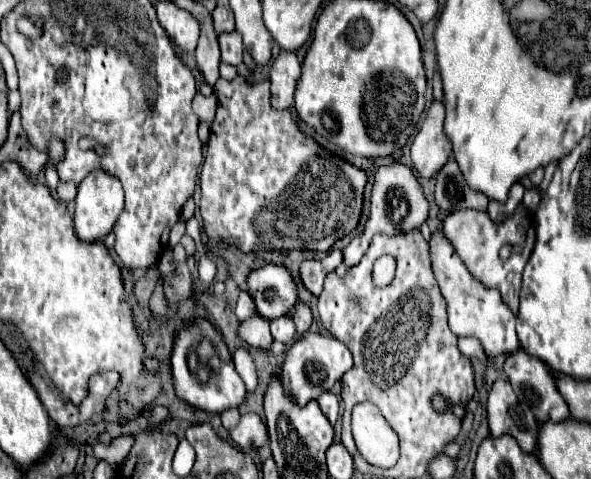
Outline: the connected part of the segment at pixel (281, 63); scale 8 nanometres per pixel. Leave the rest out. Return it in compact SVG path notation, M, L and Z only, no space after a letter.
M280 51L270 65L270 91L272 107L288 109L294 103L294 87L300 79L300 61L294 51Z

